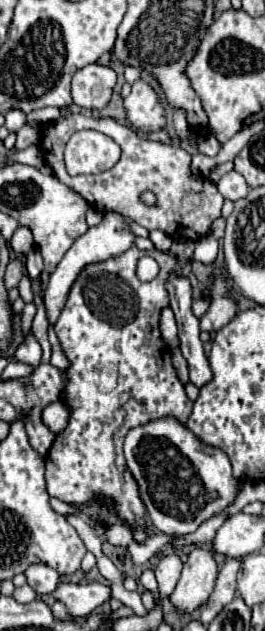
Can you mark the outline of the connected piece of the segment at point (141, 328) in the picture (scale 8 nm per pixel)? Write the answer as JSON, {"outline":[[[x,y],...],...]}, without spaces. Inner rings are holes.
{"outline":[[[139,248],[127,250],[125,254],[111,258],[109,262],[87,266],[75,280],[67,304],[55,324],[57,338],[69,360],[69,368],[65,370],[65,390],[63,390],[63,402],[69,408],[69,424],[63,432],[57,434],[47,454],[47,470],[45,470],[47,492],[53,498],[77,506],[89,504],[95,498],[99,498],[103,506],[115,508],[117,516],[133,530],[135,542],[147,540],[147,526],[145,526],[147,510],[141,500],[137,480],[129,472],[123,456],[125,436],[135,426],[143,426],[147,422],[167,416],[185,424],[189,414],[193,412],[193,402],[187,398],[185,388],[175,374],[169,346],[161,338],[161,330],[159,330],[161,310],[169,306],[169,292],[165,284],[171,274],[181,276],[181,266],[175,256],[163,254],[159,250],[143,252]],[[141,256],[151,256],[161,266],[159,276],[151,282],[141,282],[135,276],[135,264]]]}

